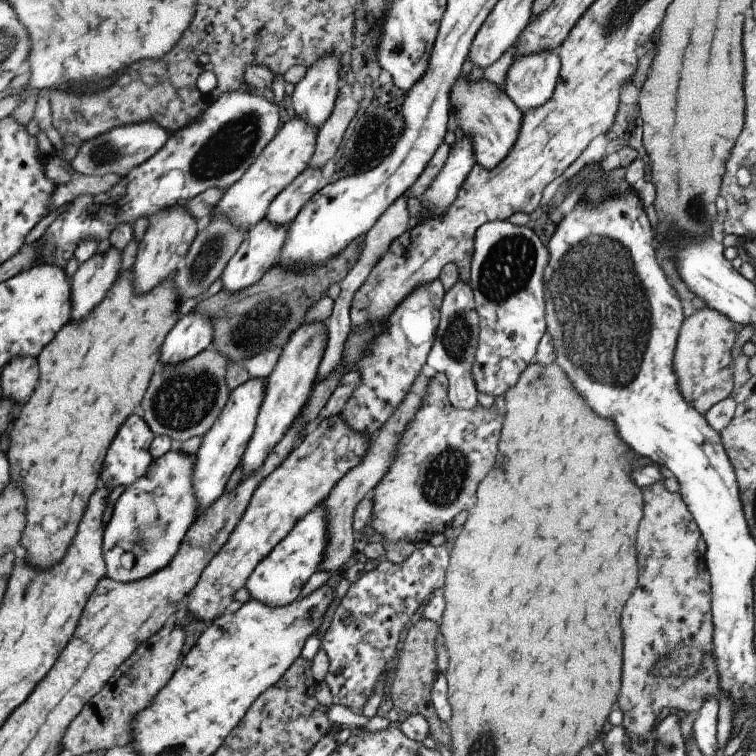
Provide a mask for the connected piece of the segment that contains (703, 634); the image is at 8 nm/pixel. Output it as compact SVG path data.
M662 480L641 488L643 520L639 522L635 558L637 558L637 588L629 596L621 612L623 632L623 666L621 692L617 706L623 712L621 728L640 739L655 728L658 721L671 711L697 712L707 698L717 697L715 660L709 653L701 656L701 668L691 677L677 674L653 678L647 670L653 668L657 656L671 646L695 644L711 648L713 624L710 612L710 582L703 555L697 551L699 530L687 511L679 493L671 493Z

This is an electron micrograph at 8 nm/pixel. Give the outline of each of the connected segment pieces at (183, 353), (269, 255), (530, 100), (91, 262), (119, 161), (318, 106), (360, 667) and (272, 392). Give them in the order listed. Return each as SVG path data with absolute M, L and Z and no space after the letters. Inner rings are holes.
M189 312L173 324L167 332L161 348L159 360L161 364L181 364L212 346L211 320L205 314Z
M265 218L259 220L255 226L252 226L248 230L247 236L243 238L243 242L239 244L239 248L227 260L219 276L221 290L229 292L229 296L231 296L233 292L239 292L239 290L255 284L272 265L275 265L275 260L279 256L279 250L281 250L283 242L285 242L285 236L287 236L287 228L289 228L289 224L273 226Z
M556 50L523 54L512 60L503 82L503 92L520 112L539 108L553 94L560 68Z
M113 246L103 254L87 258L73 274L69 284L69 322L83 320L111 288L116 280L121 256Z
M153 120L147 122L137 122L137 124L123 124L117 128L111 128L97 138L91 138L81 144L77 154L70 161L70 166L79 175L104 176L105 174L119 174L125 176L131 168L143 164L145 160L151 158L165 144L169 133L163 130L159 124Z
M323 54L319 60L313 62L313 66L305 70L305 76L294 85L294 90L291 92L291 108L294 115L303 120L307 126L313 126L315 130L331 115L340 85L337 72L339 72L339 60L333 54Z
M423 543L421 548L415 548L401 564L392 564L386 559L382 559L374 563L374 568L371 571L366 570L355 582L349 584L345 596L335 606L333 616L331 616L331 624L323 632L320 641L321 648L329 660L327 674L325 674L323 682L331 694L332 705L340 705L353 713L359 713L360 708L363 708L367 702L367 698L371 696L381 674L385 672L385 678L387 678L387 674L392 672L401 642L399 634L401 634L404 626L409 626L409 618L429 598L429 594L440 592L443 588L449 558L451 556L448 544L431 546L431 544ZM346 611L350 612L351 620L348 624L342 624L341 616Z
M309 322L309 324L299 326L281 347L277 364L266 379L267 388L265 388L259 412L255 416L255 428L245 446L241 460L239 460L240 478L249 476L251 472L255 472L257 468L263 466L263 460L266 460L267 454L283 438L283 434L291 428L291 424L306 404L313 387L315 374L317 374L321 354L327 344L326 333L323 322Z

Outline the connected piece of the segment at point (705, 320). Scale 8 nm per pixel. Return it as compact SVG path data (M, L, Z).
M701 306L685 317L679 328L673 350L673 370L677 376L677 388L685 404L695 408L701 415L717 402L733 392L731 347L736 341L733 322L723 314Z

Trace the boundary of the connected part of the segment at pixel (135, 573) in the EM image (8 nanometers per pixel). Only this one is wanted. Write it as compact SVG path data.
M173 448L152 460L145 474L124 488L103 530L101 556L106 577L121 583L135 582L159 572L173 559L195 520L193 460L193 455Z

